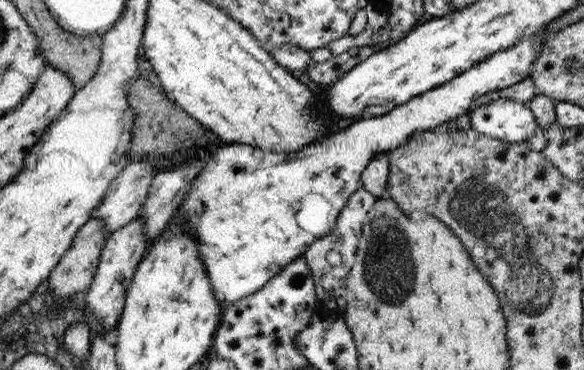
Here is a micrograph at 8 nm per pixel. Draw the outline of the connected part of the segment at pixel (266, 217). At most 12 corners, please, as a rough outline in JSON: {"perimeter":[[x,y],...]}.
{"perimeter":[[548,32],[297,152],[223,146],[176,214],[215,300],[329,234],[375,153],[530,77]]}

